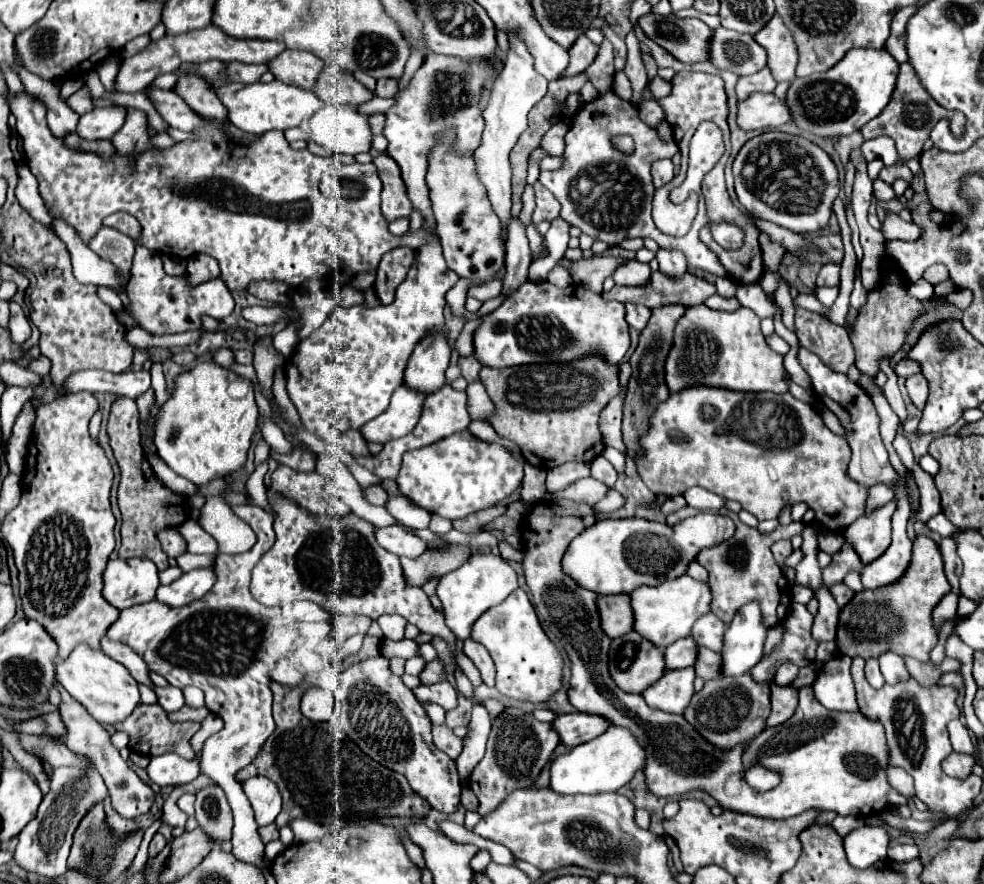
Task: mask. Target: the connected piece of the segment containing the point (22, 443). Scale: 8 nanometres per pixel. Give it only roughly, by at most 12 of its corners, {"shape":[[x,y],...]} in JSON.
{"shape":[[27,401],[7,443],[7,465],[21,475],[35,411]]}

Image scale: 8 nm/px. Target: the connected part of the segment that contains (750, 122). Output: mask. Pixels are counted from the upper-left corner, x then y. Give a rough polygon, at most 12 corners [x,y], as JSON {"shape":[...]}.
{"shape":[[755,93],[739,103],[745,131],[777,129],[791,121],[785,99]]}

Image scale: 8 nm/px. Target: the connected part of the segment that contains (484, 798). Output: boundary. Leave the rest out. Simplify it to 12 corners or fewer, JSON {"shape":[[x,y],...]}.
{"shape":[[507,707],[469,777],[479,813],[531,787],[559,745],[551,723]]}

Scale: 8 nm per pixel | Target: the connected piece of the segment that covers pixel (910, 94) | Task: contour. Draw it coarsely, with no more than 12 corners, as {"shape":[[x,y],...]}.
{"shape":[[909,63],[891,103],[861,133],[895,139],[901,157],[921,153],[939,107]]}

